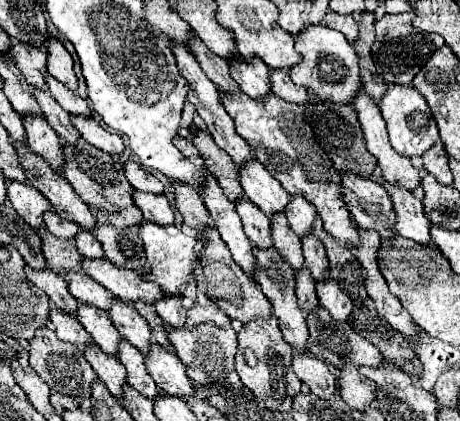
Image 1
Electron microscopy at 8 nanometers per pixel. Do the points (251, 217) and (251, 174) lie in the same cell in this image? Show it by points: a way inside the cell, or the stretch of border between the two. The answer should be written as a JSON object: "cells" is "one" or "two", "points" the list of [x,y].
{"cells":"two","points":[[245,197],[247,197],[248,200],[251,200],[260,210],[262,210],[264,214],[266,214],[266,216],[271,217]]}

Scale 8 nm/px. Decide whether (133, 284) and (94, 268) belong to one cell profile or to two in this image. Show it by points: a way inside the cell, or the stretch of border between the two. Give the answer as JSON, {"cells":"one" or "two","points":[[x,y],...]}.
{"cells":"one","points":[[114,277]]}

